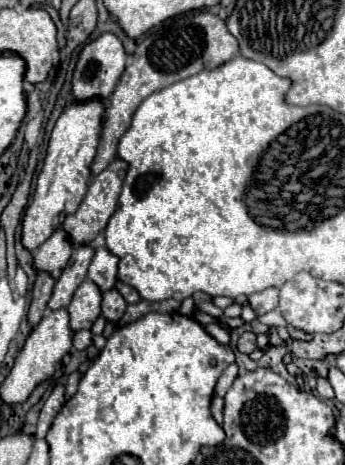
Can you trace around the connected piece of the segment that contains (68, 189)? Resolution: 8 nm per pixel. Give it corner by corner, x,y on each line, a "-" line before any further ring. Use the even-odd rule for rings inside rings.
90,99
86,103
72,103
56,121
50,135
44,165
38,173
36,191
32,203
28,205
22,219
22,245
34,253
56,229
60,229
66,215
72,215
82,203
88,183
90,183
90,163
96,155
100,129
102,129
104,105
100,99

